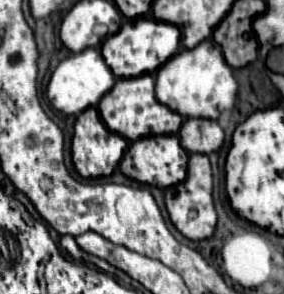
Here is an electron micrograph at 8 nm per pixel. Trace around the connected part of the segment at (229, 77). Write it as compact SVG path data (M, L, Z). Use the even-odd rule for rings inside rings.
M213 39L201 41L195 49L179 49L161 69L155 71L157 99L181 113L181 117L213 117L217 119L223 111L233 109L237 101L237 81L233 69L227 65L221 47Z

